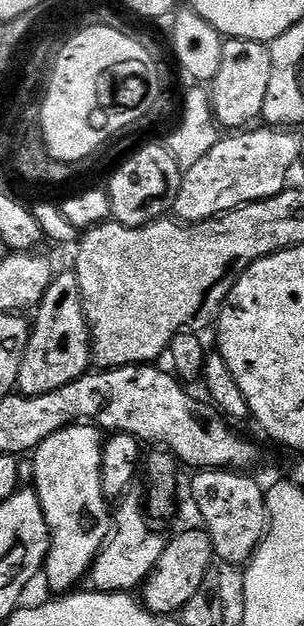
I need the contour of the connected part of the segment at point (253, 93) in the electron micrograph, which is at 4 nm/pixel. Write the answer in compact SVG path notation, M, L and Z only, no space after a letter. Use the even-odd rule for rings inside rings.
M227 39L221 53L221 70L209 85L215 121L223 129L247 129L263 113L265 93L269 93L269 77L273 73L271 49L268 44L248 39Z

